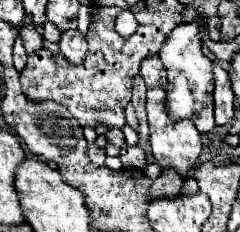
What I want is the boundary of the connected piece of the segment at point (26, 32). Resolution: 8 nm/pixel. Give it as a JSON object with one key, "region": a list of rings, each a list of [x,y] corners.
{"region":[[[20,25],[20,37],[22,37],[22,43],[24,43],[24,49],[26,53],[36,53],[38,49],[42,49],[42,37],[38,31],[34,31],[34,25]]]}

